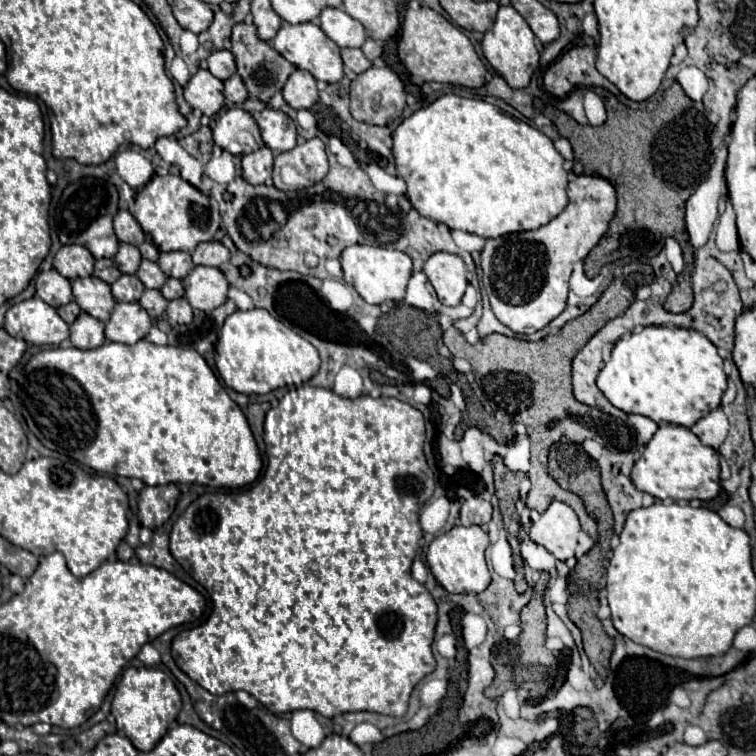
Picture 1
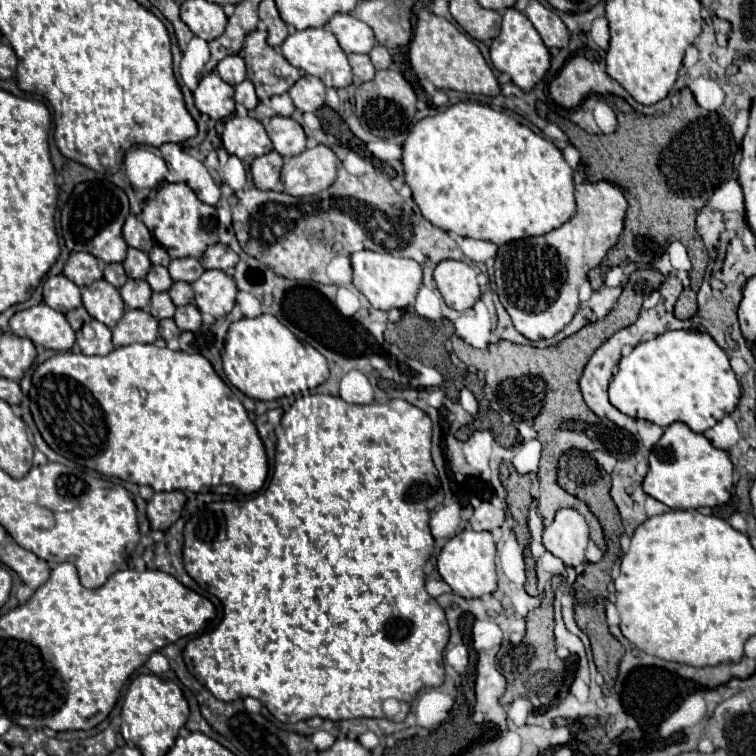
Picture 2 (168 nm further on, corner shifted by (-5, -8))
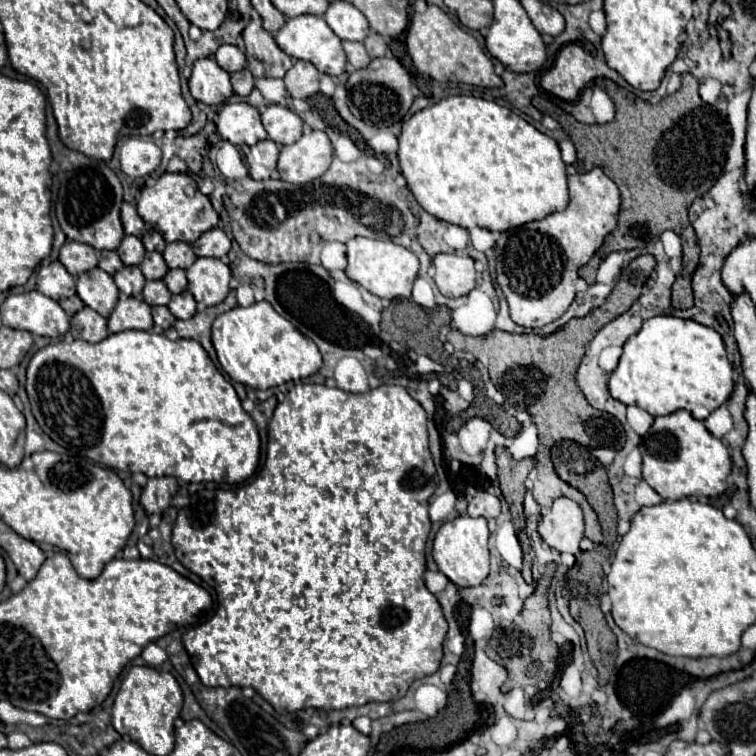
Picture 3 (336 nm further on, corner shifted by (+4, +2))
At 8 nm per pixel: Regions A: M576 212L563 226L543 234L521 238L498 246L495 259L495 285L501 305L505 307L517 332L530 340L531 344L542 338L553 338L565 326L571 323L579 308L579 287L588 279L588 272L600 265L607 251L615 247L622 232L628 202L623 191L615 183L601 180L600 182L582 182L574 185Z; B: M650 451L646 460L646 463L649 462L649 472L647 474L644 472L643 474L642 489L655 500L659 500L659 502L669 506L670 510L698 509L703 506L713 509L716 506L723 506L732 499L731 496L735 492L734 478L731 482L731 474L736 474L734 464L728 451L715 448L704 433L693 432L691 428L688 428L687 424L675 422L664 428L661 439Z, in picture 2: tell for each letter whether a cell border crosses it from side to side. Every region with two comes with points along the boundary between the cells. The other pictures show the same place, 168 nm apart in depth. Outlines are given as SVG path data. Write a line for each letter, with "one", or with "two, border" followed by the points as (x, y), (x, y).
A: one
B: one

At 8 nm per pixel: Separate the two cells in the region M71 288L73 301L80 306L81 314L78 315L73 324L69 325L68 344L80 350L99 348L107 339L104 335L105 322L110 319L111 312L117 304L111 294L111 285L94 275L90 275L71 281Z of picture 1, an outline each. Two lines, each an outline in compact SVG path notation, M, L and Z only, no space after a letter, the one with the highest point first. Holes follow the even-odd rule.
M90 275L71 281L71 288L73 301L80 306L81 311L87 312L101 322L110 319L111 312L117 304L111 294L111 285Z
M81 311L76 321L69 325L68 344L80 350L99 348L104 344L105 322L96 320L87 312Z

